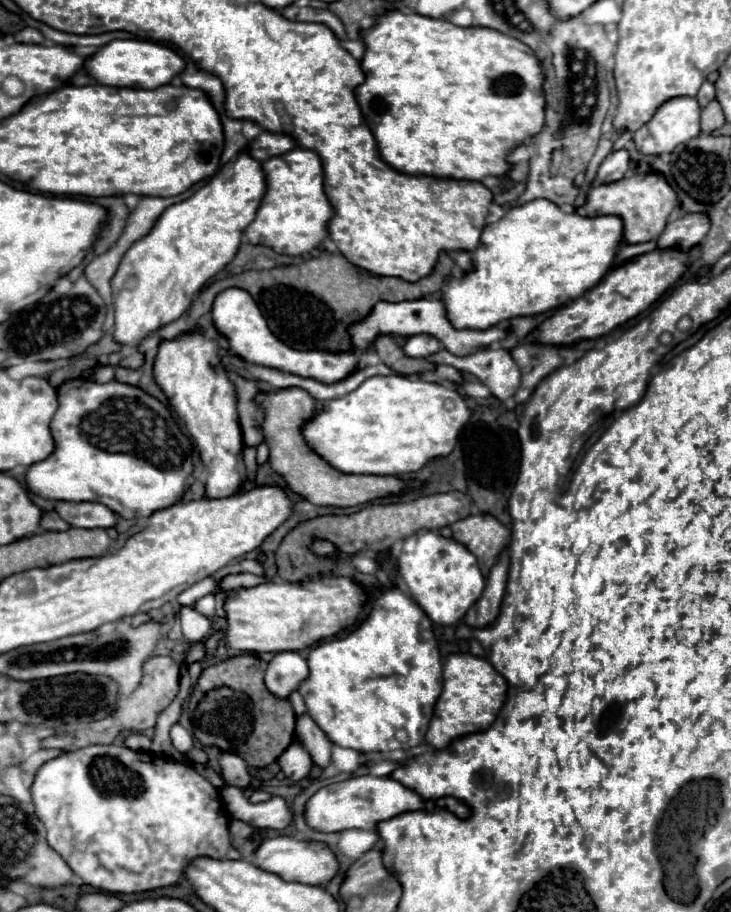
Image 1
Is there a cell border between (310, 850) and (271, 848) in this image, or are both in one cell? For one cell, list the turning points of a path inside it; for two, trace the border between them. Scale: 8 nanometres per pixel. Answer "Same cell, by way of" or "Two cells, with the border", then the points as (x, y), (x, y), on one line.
Same cell, by way of (295, 847)

